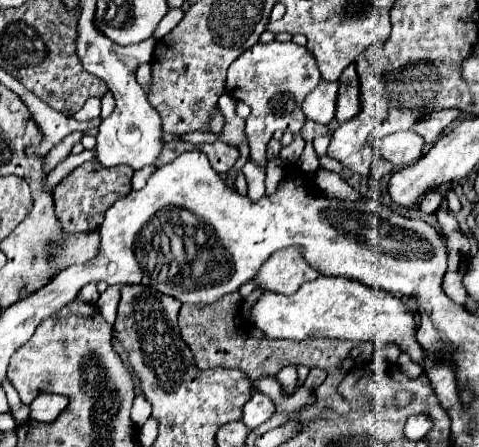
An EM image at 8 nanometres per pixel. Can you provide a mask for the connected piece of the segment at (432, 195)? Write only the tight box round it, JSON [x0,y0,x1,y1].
[419,191,443,213]

